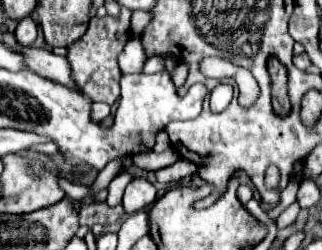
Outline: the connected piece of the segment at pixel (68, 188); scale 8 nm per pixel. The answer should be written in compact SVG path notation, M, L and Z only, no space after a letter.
M60 178L60 186L64 186L64 192L68 198L74 200L82 200L86 194L90 194L90 186L82 186L82 184L70 184L68 180Z

